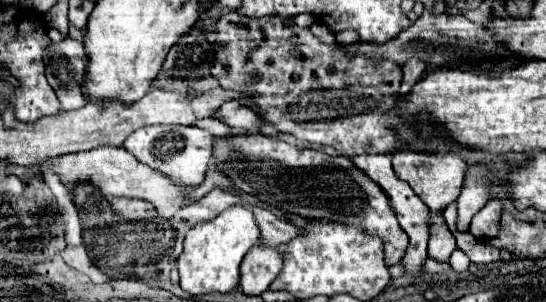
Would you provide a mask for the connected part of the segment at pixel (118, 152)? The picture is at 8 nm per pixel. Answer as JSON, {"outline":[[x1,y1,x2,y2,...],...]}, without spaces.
{"outline":[[101,146,95,150,87,150,87,152,59,156,53,160,53,168,59,174,61,182,69,190,71,190,71,186,75,186,75,182,89,180,89,182,95,182,95,186,99,186,105,196,127,196,127,198,147,200,165,218,173,216,181,206,201,200,205,194,209,194,215,188,231,190,231,186,233,186,233,182,227,178,227,174,223,170,219,170,217,164,211,164,207,168,205,180,199,186,185,186,185,184,179,184,177,180,169,178,167,174,161,174,161,172,153,170,151,166,137,162,137,158,133,158,133,154,127,152,125,148,111,148,111,146]]}

